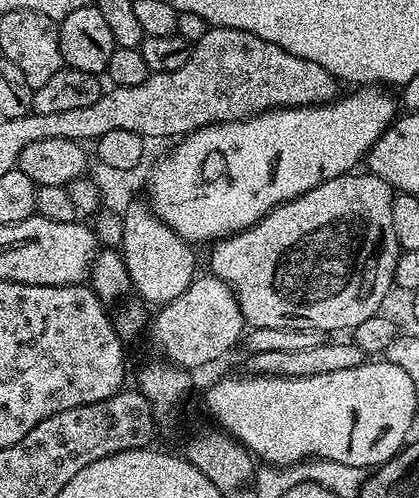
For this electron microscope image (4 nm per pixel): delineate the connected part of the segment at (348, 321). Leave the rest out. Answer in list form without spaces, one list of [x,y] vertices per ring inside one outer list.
[[[353,172],[337,178],[326,178],[322,184],[318,184],[310,192],[299,194],[298,197],[291,198],[289,202],[283,202],[281,206],[274,207],[266,217],[258,220],[250,228],[239,230],[237,234],[231,234],[228,238],[219,239],[211,247],[211,250],[213,249],[211,277],[221,278],[232,289],[238,300],[238,308],[249,327],[318,330],[321,332],[345,330],[345,332],[351,332],[356,329],[358,324],[362,324],[362,320],[370,320],[381,313],[380,305],[383,304],[388,289],[393,289],[394,286],[392,281],[394,268],[402,251],[394,236],[394,224],[390,220],[393,197],[394,191],[392,187],[386,184],[386,180],[367,172]]]

